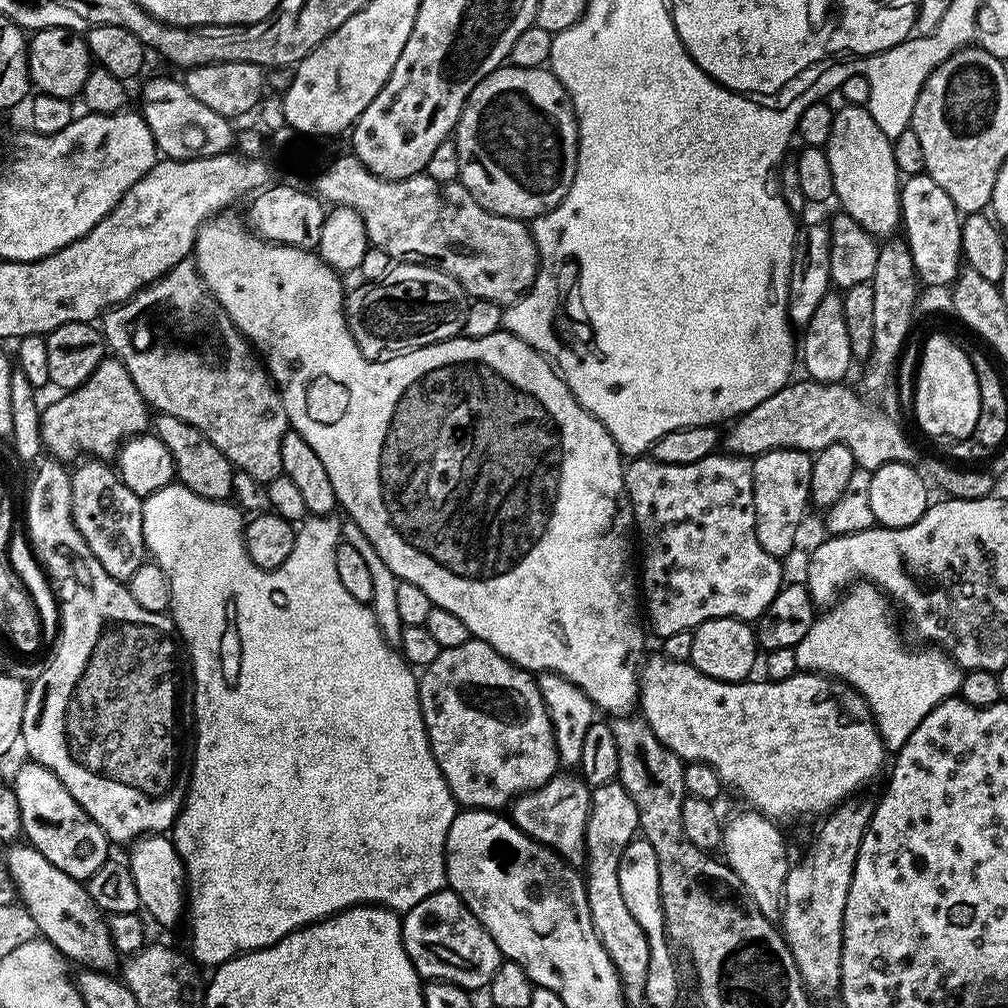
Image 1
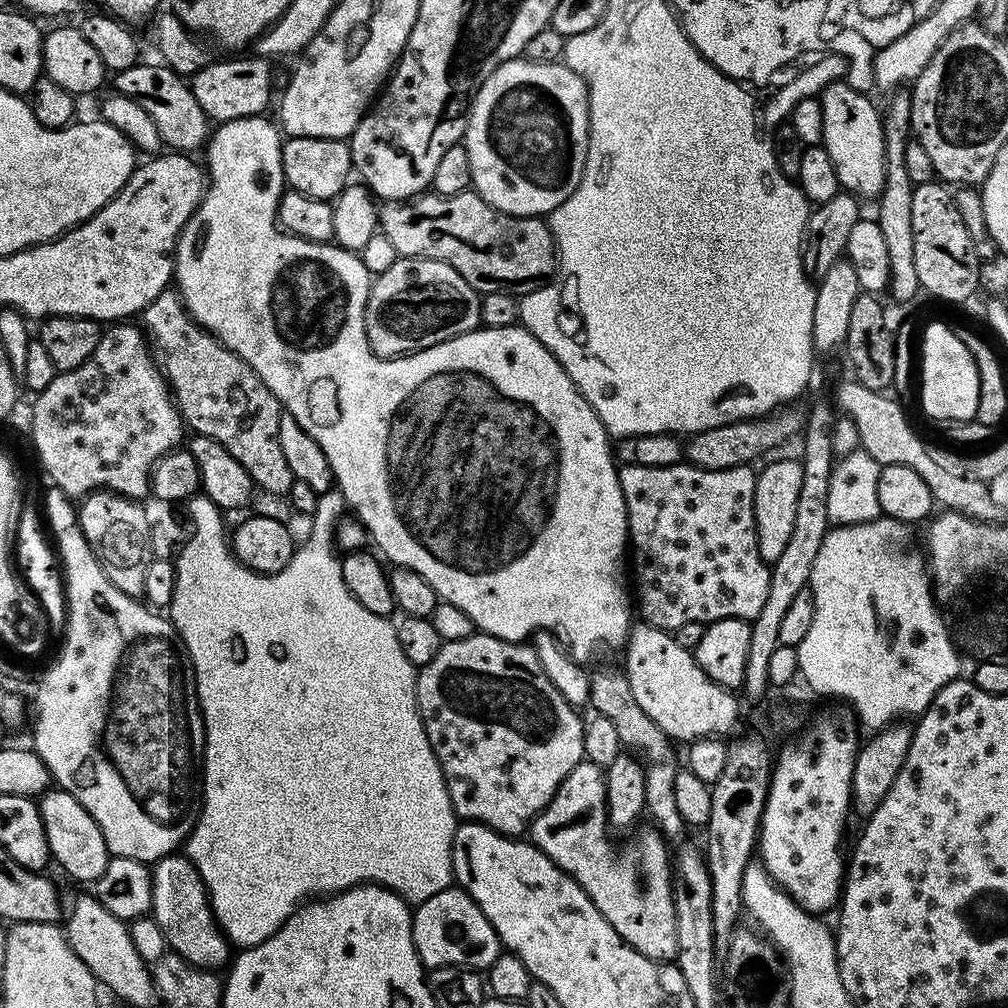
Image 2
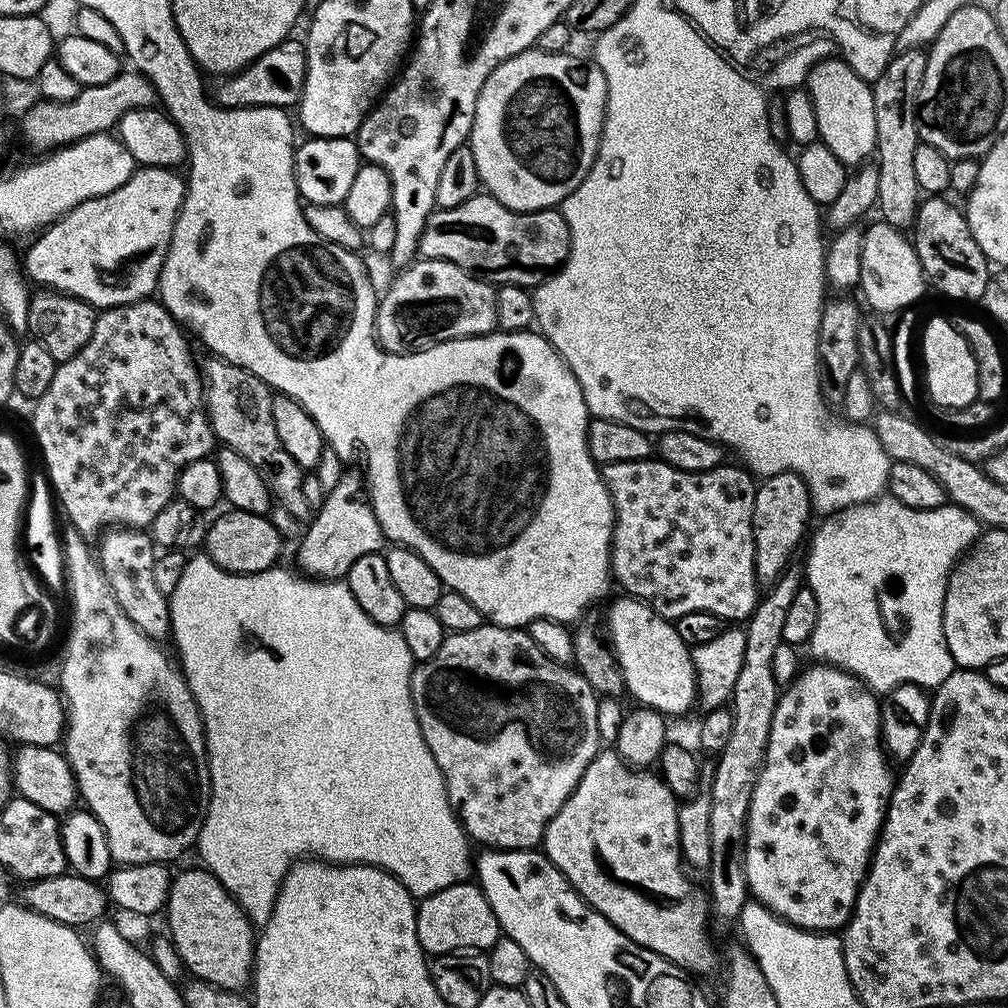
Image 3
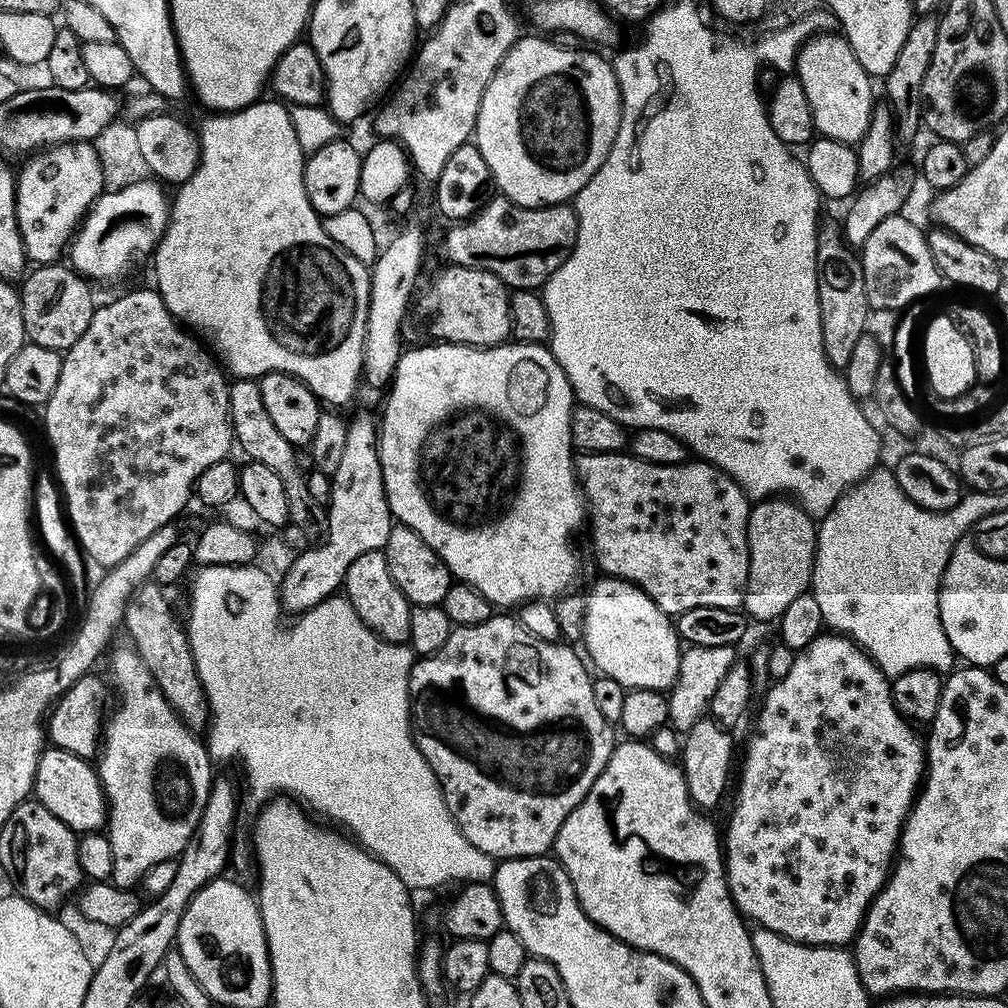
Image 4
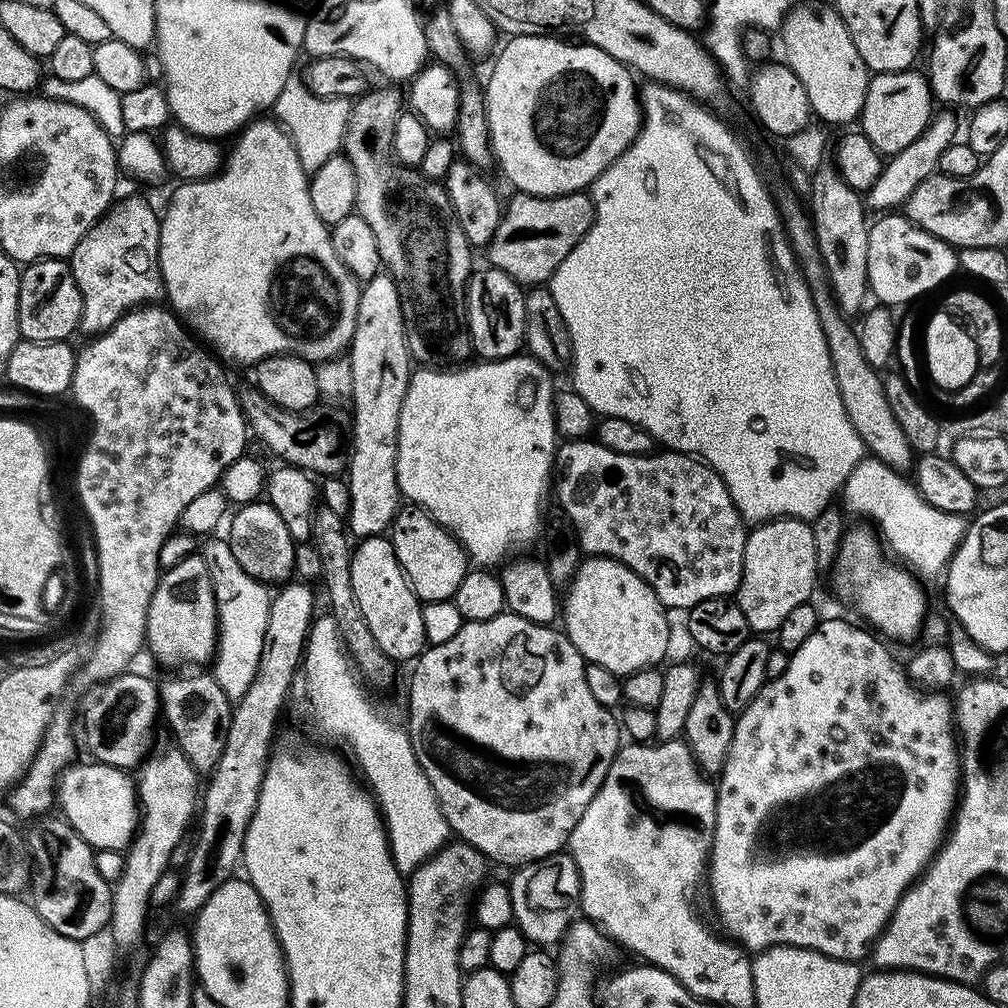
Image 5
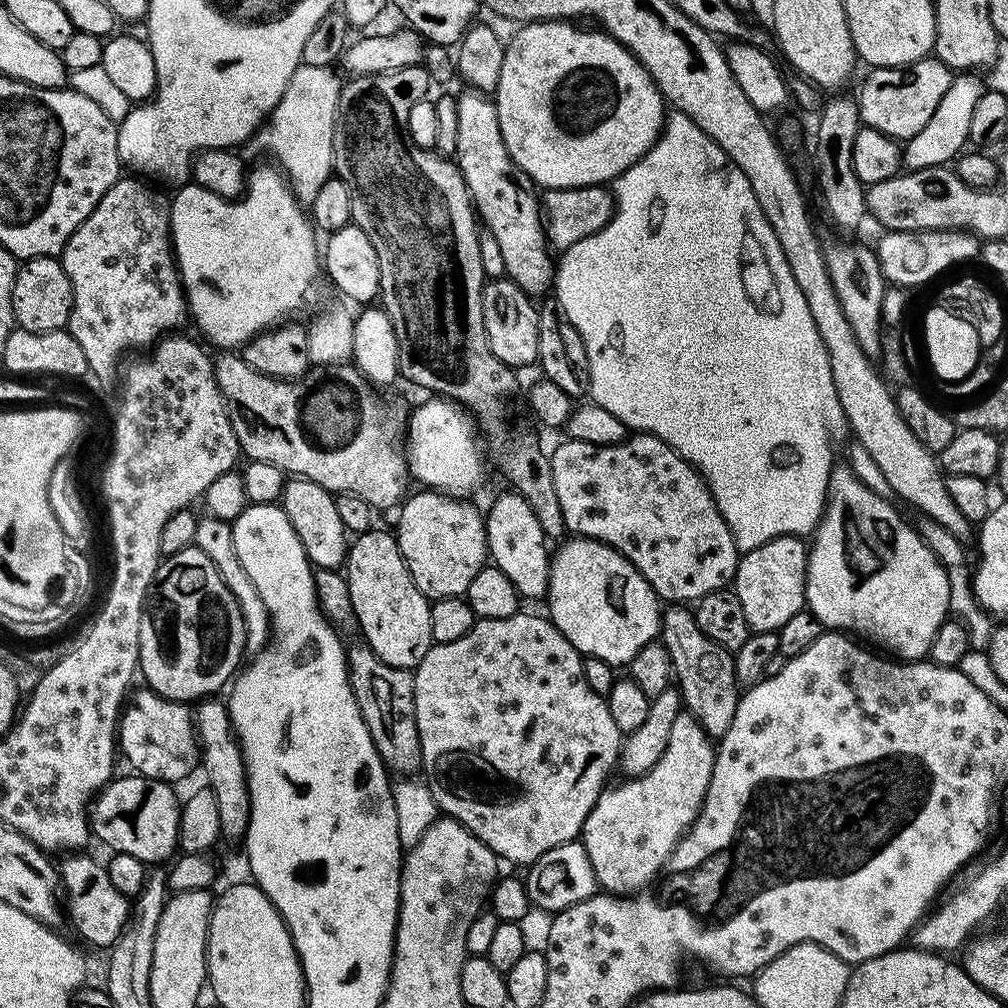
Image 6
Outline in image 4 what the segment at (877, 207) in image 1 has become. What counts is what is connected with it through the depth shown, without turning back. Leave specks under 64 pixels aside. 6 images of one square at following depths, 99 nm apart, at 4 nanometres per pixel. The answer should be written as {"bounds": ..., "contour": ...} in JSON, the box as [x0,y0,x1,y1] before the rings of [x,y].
{"bounds":[794,31,874,145],"contour":[[[835,31],[809,37],[796,56],[794,75],[802,82],[802,90],[806,90],[817,133],[825,140],[859,145],[872,121],[874,80],[858,62],[848,39]]]}

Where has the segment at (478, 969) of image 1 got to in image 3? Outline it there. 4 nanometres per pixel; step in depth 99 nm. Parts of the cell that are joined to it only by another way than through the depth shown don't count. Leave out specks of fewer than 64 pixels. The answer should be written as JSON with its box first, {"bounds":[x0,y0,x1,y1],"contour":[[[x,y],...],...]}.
{"bounds":[416,882,502,958],"contour":[[[476,882],[446,886],[446,890],[438,890],[423,897],[416,909],[416,929],[422,950],[432,958],[444,956],[448,952],[487,950],[492,948],[502,935],[498,918],[486,894]]]}

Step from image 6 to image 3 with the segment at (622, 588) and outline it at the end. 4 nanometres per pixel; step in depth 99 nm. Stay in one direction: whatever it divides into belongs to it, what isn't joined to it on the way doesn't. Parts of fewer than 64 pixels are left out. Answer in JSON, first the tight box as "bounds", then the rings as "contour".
{"bounds":[606,598,697,717],"contour":[[[623,598],[612,604],[612,609],[606,616],[606,632],[610,637],[610,643],[615,651],[616,660],[620,663],[620,669],[624,675],[624,686],[627,695],[633,696],[636,702],[643,707],[653,708],[656,712],[664,713],[665,717],[680,716],[688,712],[697,703],[696,695],[696,671],[692,665],[692,653],[686,642],[678,638],[678,630],[673,621],[659,616],[648,604],[643,604],[635,598]]]}

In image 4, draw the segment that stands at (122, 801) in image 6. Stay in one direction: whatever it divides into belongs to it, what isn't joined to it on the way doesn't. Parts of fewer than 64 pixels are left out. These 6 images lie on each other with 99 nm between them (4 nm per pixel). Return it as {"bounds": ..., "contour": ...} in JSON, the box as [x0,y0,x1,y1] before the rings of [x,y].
{"bounds":[34,746,108,834],"contour":[[[55,746],[43,749],[37,764],[34,787],[35,799],[54,818],[66,822],[77,834],[87,834],[103,829],[108,815],[108,801],[104,798],[104,788],[100,784],[100,773],[95,767],[88,765],[89,761],[83,756],[75,756]]]}

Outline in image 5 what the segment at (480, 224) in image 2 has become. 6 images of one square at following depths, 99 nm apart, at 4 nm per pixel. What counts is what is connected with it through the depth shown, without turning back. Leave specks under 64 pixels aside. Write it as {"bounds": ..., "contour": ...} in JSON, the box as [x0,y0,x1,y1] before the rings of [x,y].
{"bounds":[487,191,596,286],"contour":[[[587,191],[567,192],[561,196],[532,196],[516,192],[513,200],[503,205],[498,230],[488,243],[487,263],[502,270],[521,286],[544,286],[562,266],[566,254],[590,230],[596,217],[596,207]]]}

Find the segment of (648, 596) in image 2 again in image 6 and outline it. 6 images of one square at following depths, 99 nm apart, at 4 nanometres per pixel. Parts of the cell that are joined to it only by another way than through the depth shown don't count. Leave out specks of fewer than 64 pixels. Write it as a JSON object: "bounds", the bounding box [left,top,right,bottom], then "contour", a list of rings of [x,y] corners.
{"bounds":[550,432,741,602],"contour":[[[640,432],[629,435],[621,444],[610,446],[594,446],[590,442],[570,439],[565,439],[563,443],[556,449],[551,449],[550,459],[554,474],[554,490],[558,493],[558,502],[562,505],[564,527],[569,533],[584,536],[588,540],[600,540],[604,544],[609,544],[615,552],[621,552],[638,570],[638,574],[646,578],[646,582],[656,592],[657,597],[664,602],[695,602],[714,590],[729,587],[735,581],[736,563],[739,562],[741,553],[732,537],[732,527],[722,518],[704,477],[691,464],[687,464],[673,448],[666,446],[666,442],[662,442],[657,436],[650,435],[649,432]]]}

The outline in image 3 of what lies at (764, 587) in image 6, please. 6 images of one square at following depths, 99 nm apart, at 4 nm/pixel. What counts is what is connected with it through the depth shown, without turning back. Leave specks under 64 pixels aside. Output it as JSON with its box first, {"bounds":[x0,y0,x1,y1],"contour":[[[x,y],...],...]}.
{"bounds":[754,472,812,586],"contour":[[[783,472],[763,477],[759,481],[754,498],[754,542],[756,553],[756,578],[761,585],[771,586],[784,573],[785,568],[793,563],[792,555],[800,543],[806,540],[808,528],[808,512],[812,508],[812,498],[808,495],[808,487],[804,479],[793,472]]]}

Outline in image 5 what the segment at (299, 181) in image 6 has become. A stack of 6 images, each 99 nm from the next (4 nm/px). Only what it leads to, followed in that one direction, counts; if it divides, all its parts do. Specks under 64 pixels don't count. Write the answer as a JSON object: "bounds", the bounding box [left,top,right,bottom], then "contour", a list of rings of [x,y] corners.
{"bounds":[272,72,351,174],"contour":[[[293,72],[288,76],[282,93],[273,104],[272,112],[275,119],[292,137],[292,143],[305,172],[309,174],[316,172],[319,166],[339,153],[351,105],[349,97],[322,99],[321,96],[315,95],[305,86],[304,79],[299,73]]]}

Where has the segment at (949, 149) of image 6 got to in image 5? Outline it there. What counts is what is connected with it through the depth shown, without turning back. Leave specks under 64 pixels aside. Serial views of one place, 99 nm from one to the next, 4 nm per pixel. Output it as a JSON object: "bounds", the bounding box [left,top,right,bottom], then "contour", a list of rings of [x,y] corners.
{"bounds":[866,110,958,214],"contour":[[[952,110],[940,111],[933,115],[924,127],[924,133],[914,142],[910,142],[906,150],[887,157],[884,169],[878,174],[878,182],[874,182],[874,186],[870,186],[870,190],[866,193],[866,204],[871,211],[873,208],[876,214],[884,214],[889,210],[899,209],[896,208],[899,204],[900,207],[907,205],[910,194],[918,190],[920,183],[926,182],[926,178],[937,175],[942,150],[946,150],[946,146],[957,143],[958,140],[956,136],[957,113]]]}

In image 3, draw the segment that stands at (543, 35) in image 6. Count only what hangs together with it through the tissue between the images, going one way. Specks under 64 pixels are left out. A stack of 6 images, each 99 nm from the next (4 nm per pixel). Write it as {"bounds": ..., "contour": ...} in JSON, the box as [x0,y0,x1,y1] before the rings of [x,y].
{"bounds":[470,50,608,212],"contour":[[[539,50],[519,52],[511,56],[506,62],[502,62],[486,78],[481,93],[478,94],[477,109],[474,110],[474,120],[470,135],[470,147],[473,152],[474,162],[477,163],[477,174],[479,183],[486,189],[487,195],[493,196],[502,206],[506,206],[515,212],[537,212],[543,208],[556,208],[563,204],[564,199],[586,178],[590,166],[600,149],[600,135],[604,129],[604,116],[608,112],[608,91],[606,90],[606,78],[602,70],[595,62],[588,64],[579,60],[576,56],[570,56],[567,51],[548,53]]]}

